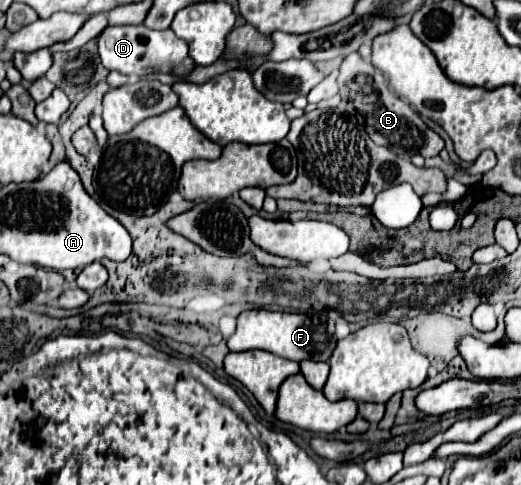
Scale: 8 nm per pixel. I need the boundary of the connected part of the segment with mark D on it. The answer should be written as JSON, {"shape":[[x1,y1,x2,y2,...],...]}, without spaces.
{"shape":[[144,24,140,26,108,26,98,38,98,52,102,56,102,64,108,70,118,70,122,74,140,74,146,68,152,72,166,72,184,76,194,68,194,60,188,56,188,44,172,30,150,30]]}

